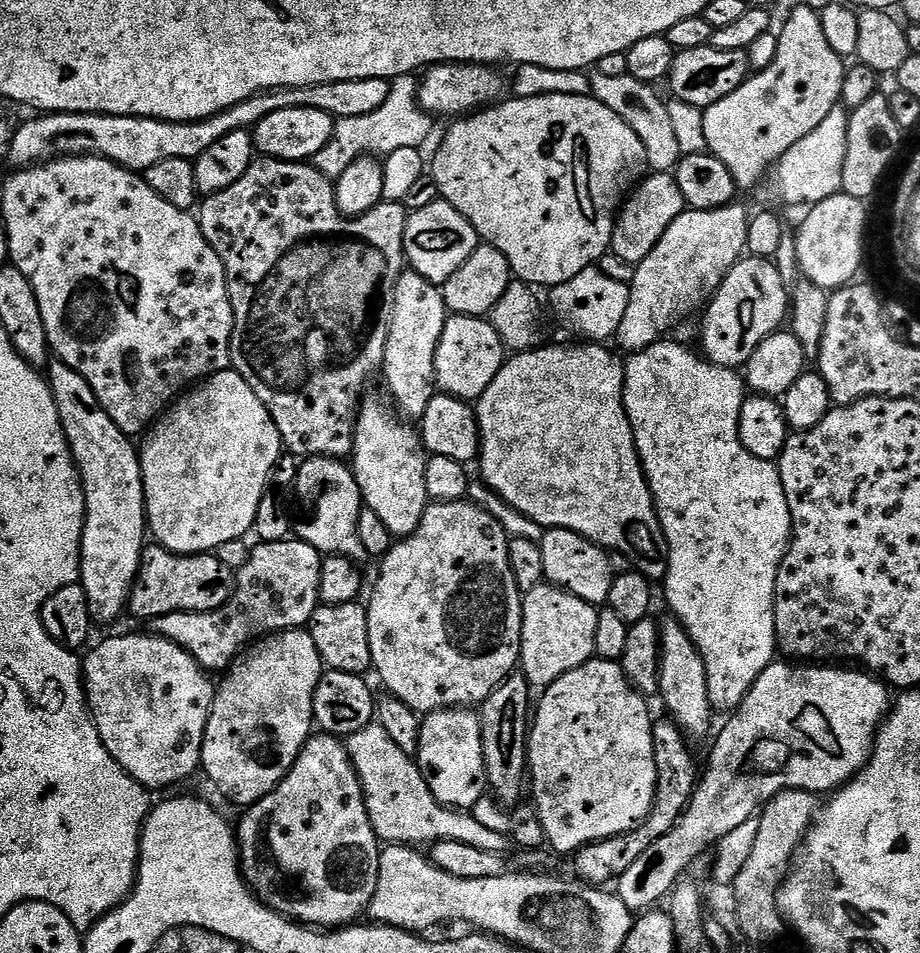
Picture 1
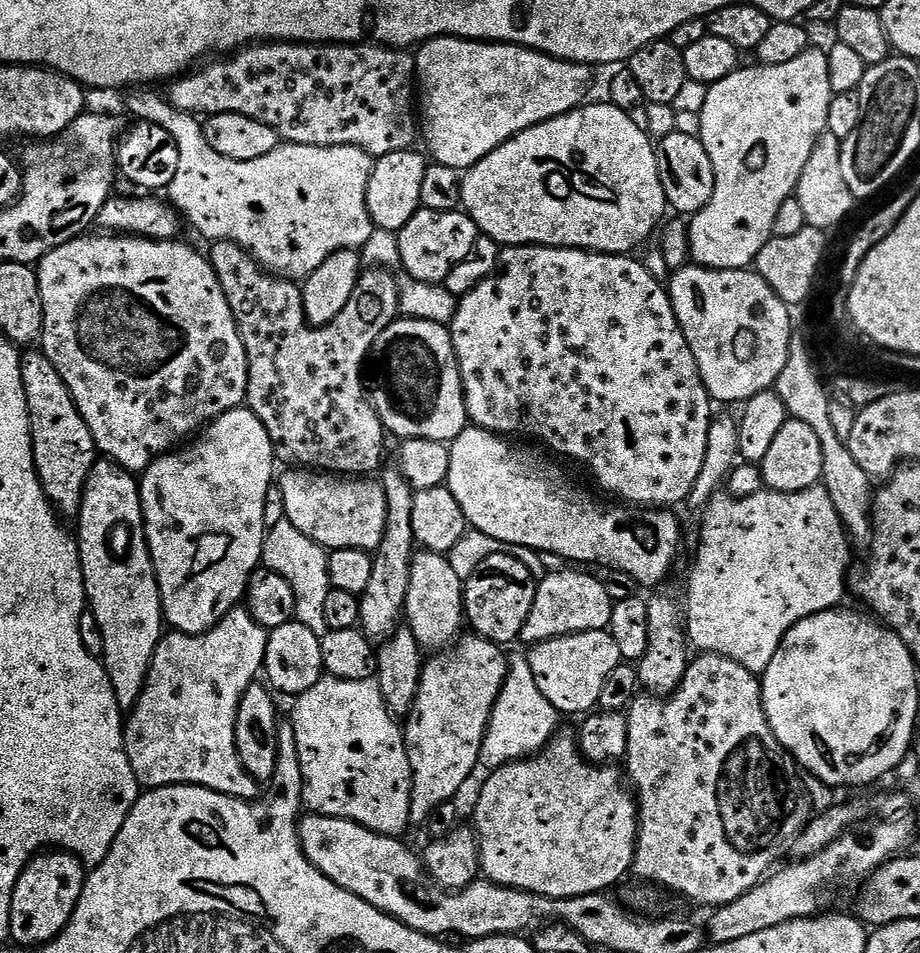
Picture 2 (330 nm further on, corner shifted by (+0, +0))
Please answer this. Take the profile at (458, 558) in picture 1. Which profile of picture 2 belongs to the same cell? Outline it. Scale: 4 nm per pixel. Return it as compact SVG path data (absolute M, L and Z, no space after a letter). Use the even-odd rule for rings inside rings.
M475 634L461 635L454 646L437 651L425 659L414 706L402 724L404 745L412 771L410 818L413 825L427 825L432 813L437 812L442 805L455 801L460 787L471 778L472 771L475 768L477 770L483 736L487 732L491 712L502 693L507 672L508 657L505 649Z

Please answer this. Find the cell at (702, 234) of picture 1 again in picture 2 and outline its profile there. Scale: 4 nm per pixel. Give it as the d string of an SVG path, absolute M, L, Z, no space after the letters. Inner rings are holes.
M810 46L798 58L790 62L782 62L782 66L755 66L756 68L747 68L741 66L735 72L731 72L722 82L711 85L704 96L704 105L698 108L701 118L700 141L706 146L706 154L710 154L710 162L714 162L714 198L695 216L691 217L688 224L688 251L691 259L701 268L717 268L718 270L748 270L755 265L758 254L762 246L766 246L768 241L773 239L774 218L778 214L782 202L786 198L794 195L798 186L798 178L802 178L802 170L806 170L806 161L814 150L818 138L823 132L828 130L828 115L830 114L830 102L834 95L830 86L830 66L828 65L828 53L821 50L819 52L816 46Z

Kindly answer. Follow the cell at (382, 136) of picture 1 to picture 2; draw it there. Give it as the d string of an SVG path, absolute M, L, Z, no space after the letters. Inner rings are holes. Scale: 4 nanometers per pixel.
M136 86L125 91L123 93L124 108L130 115L136 116L132 118L137 121L145 120L170 130L174 142L178 142L178 170L174 173L174 182L170 182L170 186L166 189L166 196L181 217L187 223L189 220L192 223L193 230L201 232L208 239L208 242L232 240L235 244L247 250L261 268L277 276L283 276L297 282L303 281L314 270L318 270L318 266L322 266L322 262L326 262L326 258L330 258L330 254L363 248L366 238L370 238L370 234L374 230L374 225L366 206L366 190L368 189L374 163L374 157L369 152L362 150L358 146L306 146L305 144L284 142L281 143L280 147L270 150L270 154L265 154L263 158L254 158L250 162L238 162L234 158L222 158L222 154L218 154L218 150L214 150L214 146L210 146L210 142L206 142L204 125L193 113L178 111L174 105L168 103L161 93L159 96L158 93L152 91L156 90L149 90L144 86Z

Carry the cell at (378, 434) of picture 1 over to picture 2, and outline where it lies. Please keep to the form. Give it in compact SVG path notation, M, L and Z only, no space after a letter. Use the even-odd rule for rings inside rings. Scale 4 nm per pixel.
M417 551L410 566L410 590L406 594L404 616L406 627L424 650L444 650L455 645L465 627L464 580L456 573L447 555ZM432 648L432 649L428 649Z

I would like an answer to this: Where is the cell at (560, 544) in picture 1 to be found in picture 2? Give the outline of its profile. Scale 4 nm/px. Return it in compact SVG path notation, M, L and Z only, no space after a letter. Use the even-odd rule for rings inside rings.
M588 570L572 571L576 572L552 572L537 583L534 606L520 635L525 645L531 646L543 640L579 632L607 629L614 602L610 594L606 594L606 586L602 586L599 575L592 573L591 576L584 572Z

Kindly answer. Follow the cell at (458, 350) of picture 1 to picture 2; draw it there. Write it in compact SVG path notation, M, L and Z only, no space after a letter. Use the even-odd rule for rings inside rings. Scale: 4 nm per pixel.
M398 318L390 326L386 326L386 330L382 330L382 334L378 334L378 338L374 342L370 353L370 399L372 405L376 407L378 418L384 423L385 429L391 435L393 432L394 435L400 436L399 439L401 441L413 440L414 438L442 440L445 442L456 440L458 434L462 434L462 430L469 427L470 421L468 419L468 411L466 410L466 402L464 401L464 387L460 377L460 367L456 361L456 351L452 345L451 331L442 324L426 322L425 320L409 320L407 318Z

